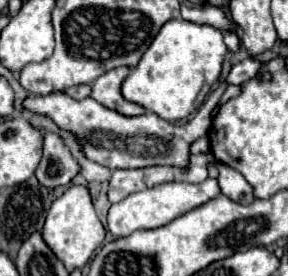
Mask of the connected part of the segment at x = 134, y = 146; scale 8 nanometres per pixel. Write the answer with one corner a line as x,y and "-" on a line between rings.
225,82
219,84
217,90
213,90
205,104
199,108
195,118
191,118
185,126
173,126
167,120
161,120
159,116
147,112
141,116
123,116
111,108
105,108
93,98
75,100
67,96
65,92
53,92
47,96
27,96
23,100
23,110
49,116
61,130
73,132
75,138
81,144
83,154
109,168
145,168
145,166
157,166
157,164
187,164
189,160
189,144
197,138
201,138
207,132
207,126
211,126
211,110
219,102

